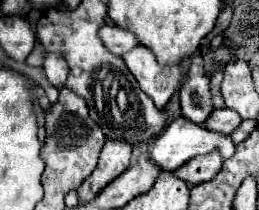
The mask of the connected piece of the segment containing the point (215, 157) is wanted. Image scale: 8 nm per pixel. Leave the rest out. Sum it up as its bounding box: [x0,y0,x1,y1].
[176,151,224,185]

